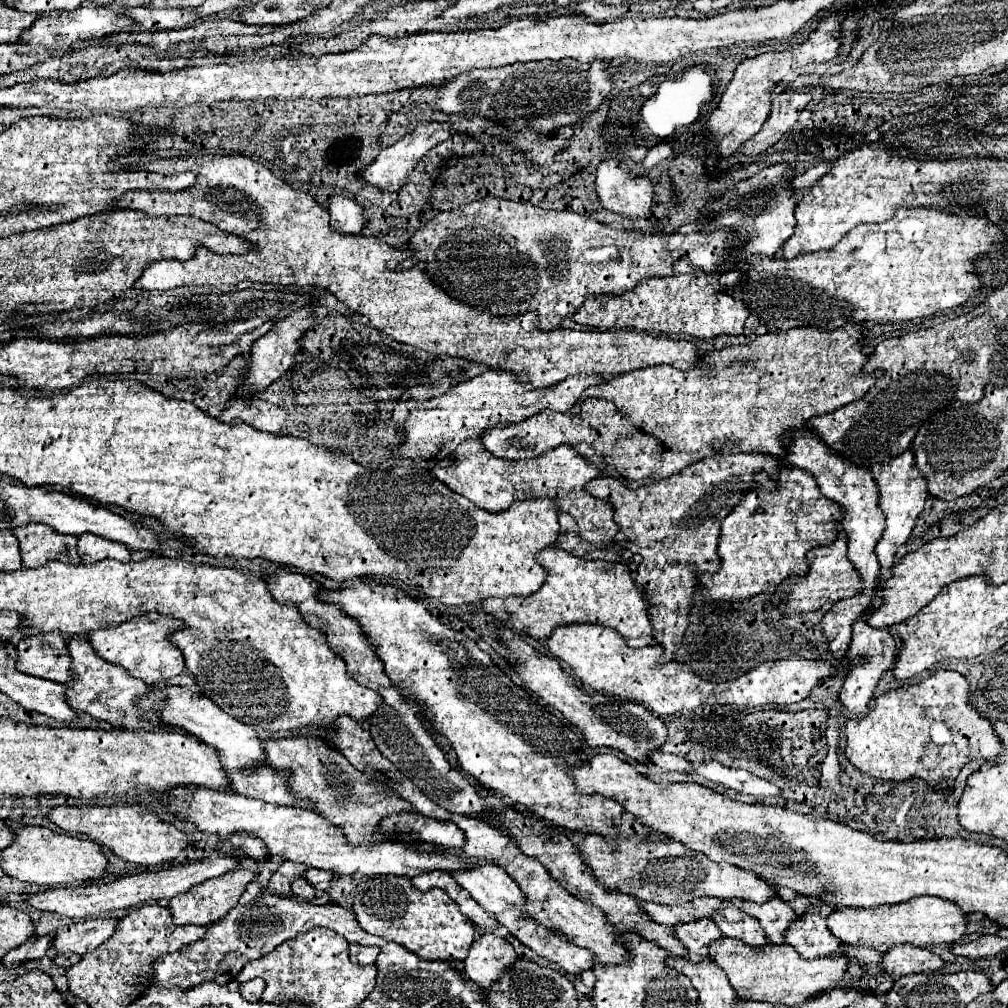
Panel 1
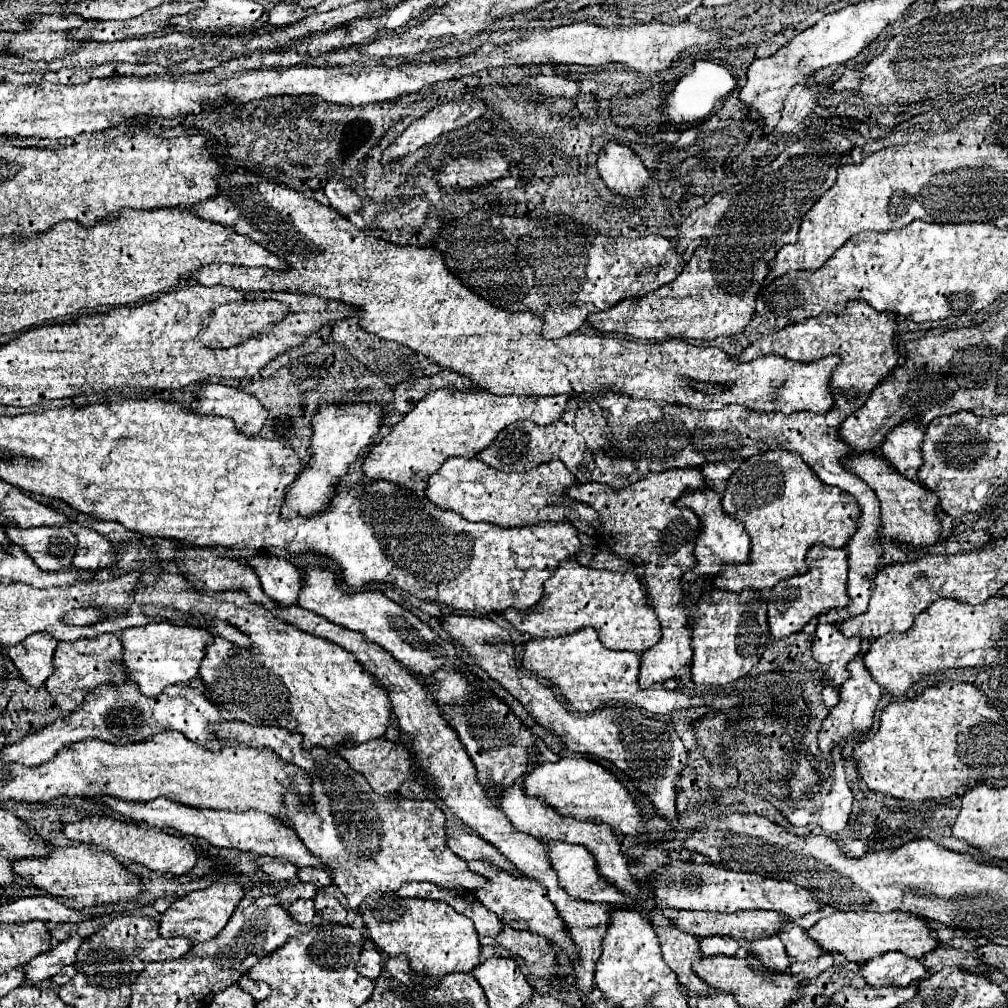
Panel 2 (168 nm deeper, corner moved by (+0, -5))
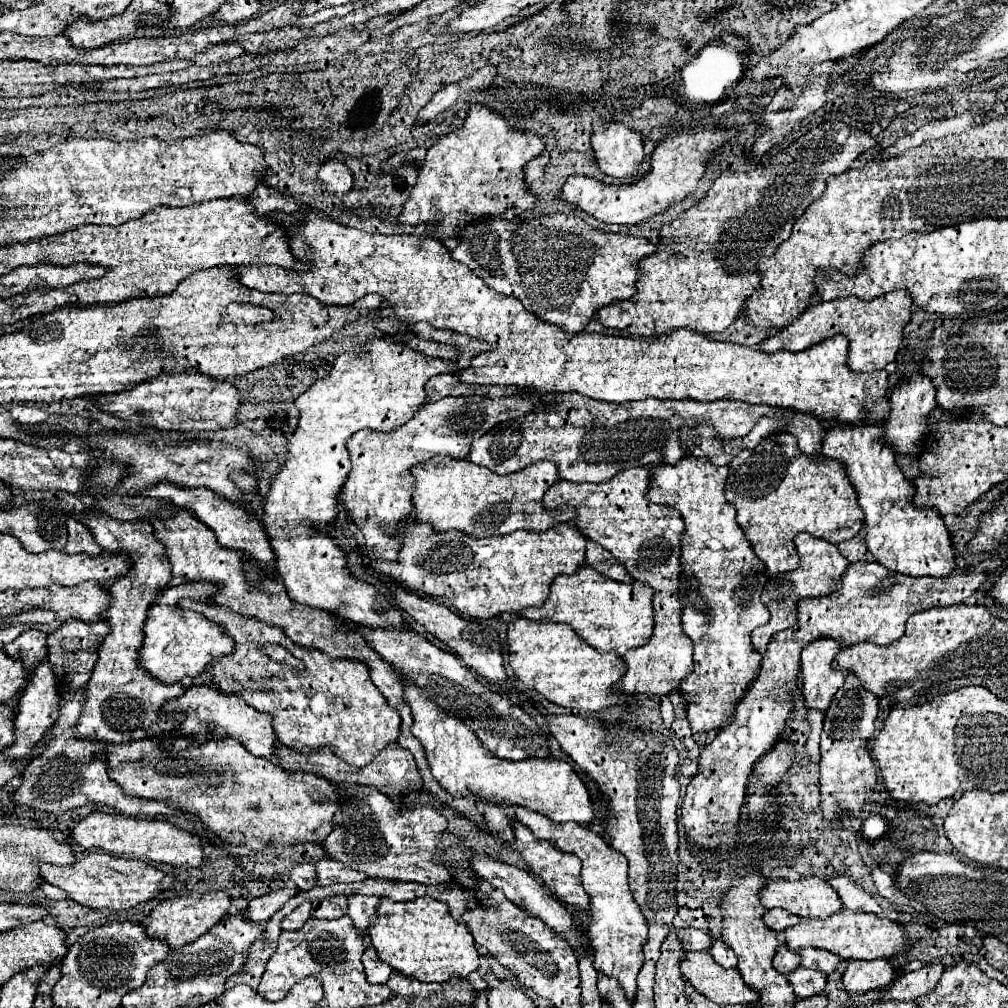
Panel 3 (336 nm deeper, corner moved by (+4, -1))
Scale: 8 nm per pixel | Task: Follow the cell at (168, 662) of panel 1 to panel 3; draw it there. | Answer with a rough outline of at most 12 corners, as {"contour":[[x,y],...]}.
{"contour":[[217,582],[167,588],[147,612],[141,666],[165,684],[199,676],[233,638],[179,600]]}

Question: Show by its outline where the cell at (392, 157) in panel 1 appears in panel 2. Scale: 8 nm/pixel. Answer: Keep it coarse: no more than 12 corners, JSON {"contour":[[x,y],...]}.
{"contour":[[483,102],[441,104],[415,120],[381,156],[387,166],[443,132],[469,126]]}

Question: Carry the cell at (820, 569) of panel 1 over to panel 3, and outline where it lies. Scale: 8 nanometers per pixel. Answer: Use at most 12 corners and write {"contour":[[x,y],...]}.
{"contour":[[797,534],[799,568],[769,578],[771,612],[751,632],[761,654],[773,634],[795,626],[797,602],[829,596],[849,562],[811,534]]}

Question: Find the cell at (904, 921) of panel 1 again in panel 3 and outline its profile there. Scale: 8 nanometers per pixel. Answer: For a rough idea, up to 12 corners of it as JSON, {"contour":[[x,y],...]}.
{"contour":[[841,910],[785,930],[791,950],[821,948],[843,960],[907,950],[903,926]]}

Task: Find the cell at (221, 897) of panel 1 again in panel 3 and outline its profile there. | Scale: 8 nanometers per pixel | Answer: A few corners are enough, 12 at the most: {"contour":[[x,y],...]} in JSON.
{"contour":[[225,892],[161,900],[145,934],[183,948],[227,914]]}

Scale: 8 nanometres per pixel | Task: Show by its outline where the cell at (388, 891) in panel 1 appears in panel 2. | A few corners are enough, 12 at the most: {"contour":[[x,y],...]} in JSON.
{"contour":[[375,892],[367,936],[427,976],[469,972],[479,940],[445,902]]}

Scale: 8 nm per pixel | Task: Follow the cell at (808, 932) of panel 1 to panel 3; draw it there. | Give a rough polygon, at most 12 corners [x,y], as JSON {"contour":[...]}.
{"contour":[[797,968],[787,976],[797,998],[825,990],[819,970]]}

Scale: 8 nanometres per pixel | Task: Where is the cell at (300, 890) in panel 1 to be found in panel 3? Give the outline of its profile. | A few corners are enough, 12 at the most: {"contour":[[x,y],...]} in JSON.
{"contour":[[303,902],[281,922],[281,930],[301,930],[311,916],[311,902]]}

